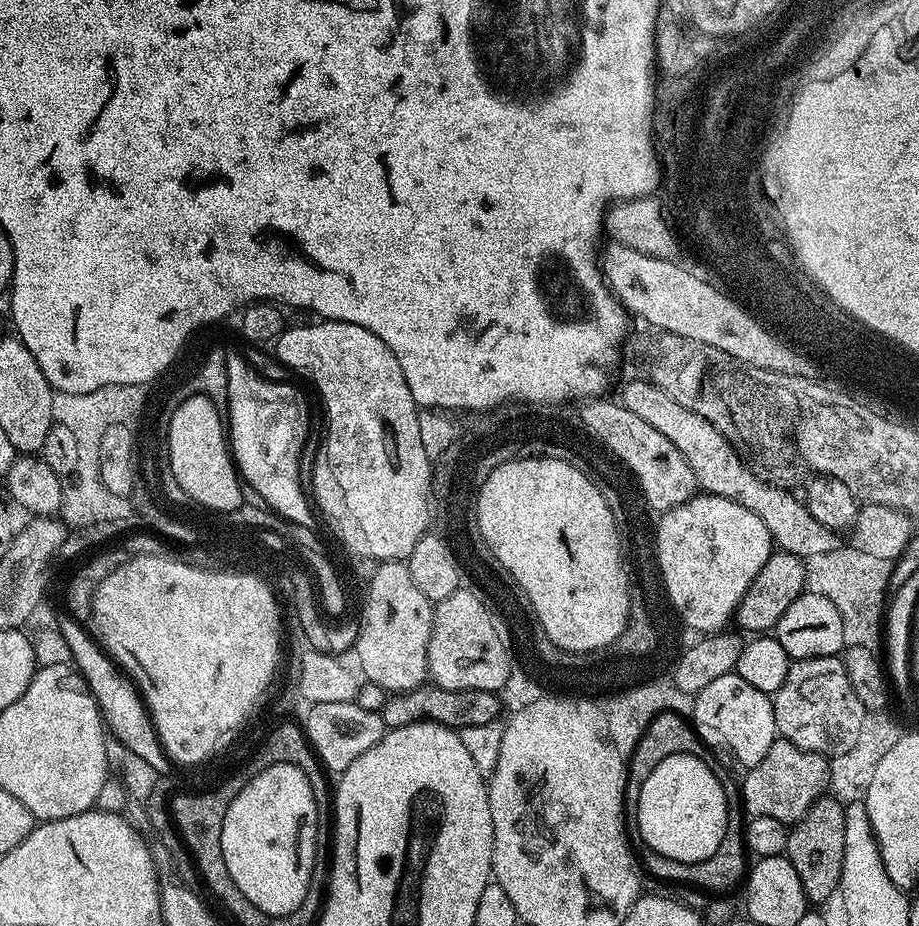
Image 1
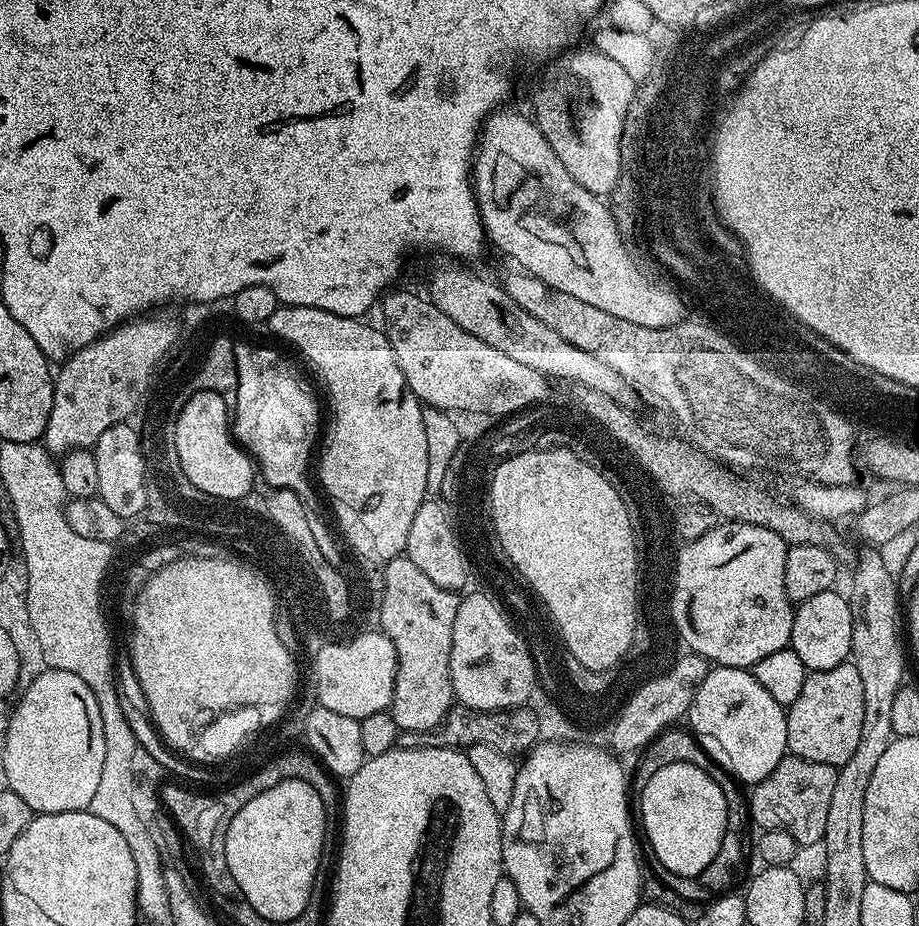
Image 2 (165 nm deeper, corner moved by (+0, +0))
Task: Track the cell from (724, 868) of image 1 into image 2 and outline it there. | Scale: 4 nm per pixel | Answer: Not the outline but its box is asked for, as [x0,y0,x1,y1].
[634,726,750,894]

